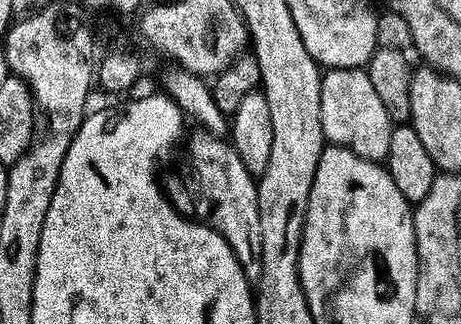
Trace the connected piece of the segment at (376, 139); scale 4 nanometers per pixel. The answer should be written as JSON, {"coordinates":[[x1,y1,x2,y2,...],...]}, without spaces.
{"coordinates":[[331,68,321,80,321,128,330,145,340,146,370,162,382,163,389,152,393,123,381,104,366,69]]}

